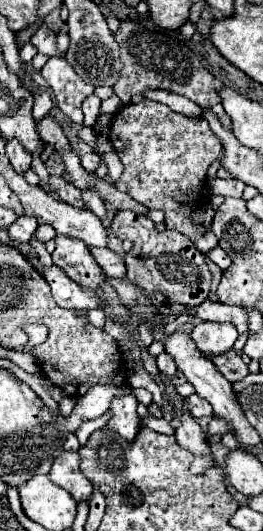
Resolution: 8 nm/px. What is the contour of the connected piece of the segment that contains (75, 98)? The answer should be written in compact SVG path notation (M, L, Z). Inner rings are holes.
M63 56L49 58L47 64L41 68L41 76L49 84L59 110L67 114L71 122L83 124L81 102L91 96L95 88L91 88L89 82L81 80Z

